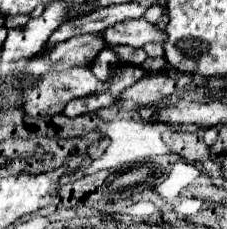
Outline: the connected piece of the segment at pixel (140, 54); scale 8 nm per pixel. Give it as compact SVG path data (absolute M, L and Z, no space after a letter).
M124 45L124 47L114 47L112 49L120 59L124 59L126 63L132 63L132 65L140 65L144 63L148 57L144 53L144 49L136 49L136 47L130 47L130 45Z

